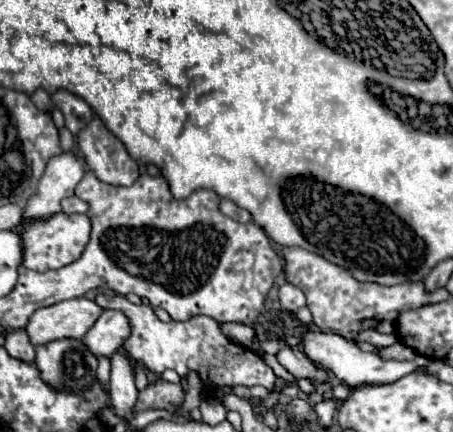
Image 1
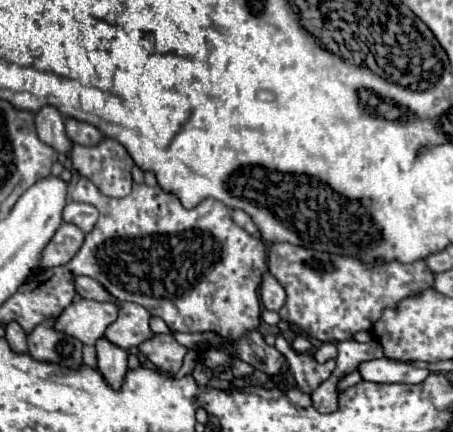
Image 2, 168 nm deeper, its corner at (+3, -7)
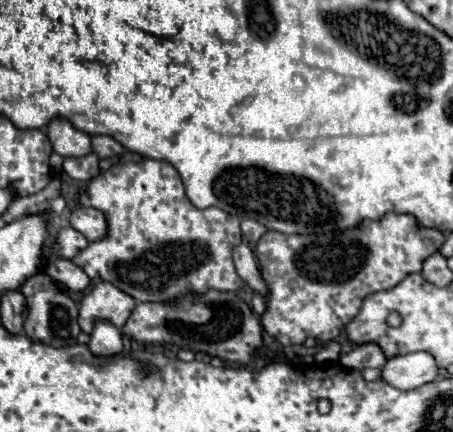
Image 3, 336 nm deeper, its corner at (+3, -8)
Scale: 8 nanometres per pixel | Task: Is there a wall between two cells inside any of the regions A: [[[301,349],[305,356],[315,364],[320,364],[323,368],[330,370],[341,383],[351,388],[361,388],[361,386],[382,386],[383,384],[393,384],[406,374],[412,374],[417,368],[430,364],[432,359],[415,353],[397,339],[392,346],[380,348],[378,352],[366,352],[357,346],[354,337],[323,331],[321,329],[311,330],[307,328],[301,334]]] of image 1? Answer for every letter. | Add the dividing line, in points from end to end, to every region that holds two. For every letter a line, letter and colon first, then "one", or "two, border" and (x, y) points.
A: two, border (377, 352), (386, 360), (410, 360), (417, 353)

